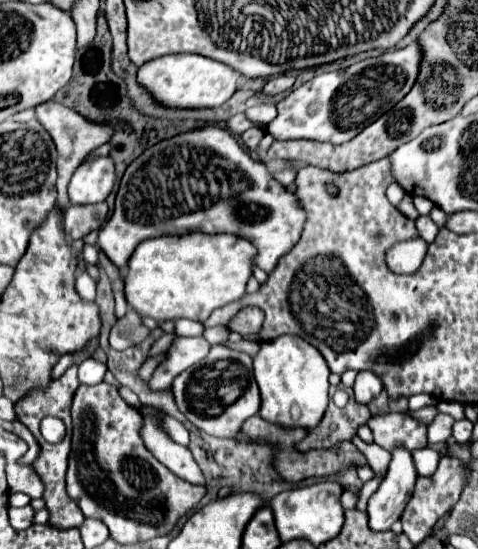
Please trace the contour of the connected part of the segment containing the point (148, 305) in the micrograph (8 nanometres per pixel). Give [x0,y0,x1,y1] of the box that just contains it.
[124,233,256,321]

